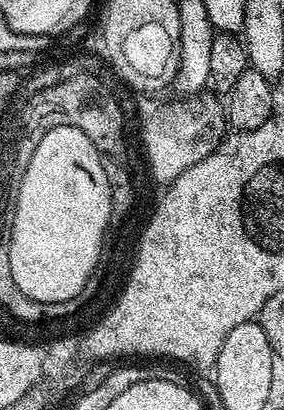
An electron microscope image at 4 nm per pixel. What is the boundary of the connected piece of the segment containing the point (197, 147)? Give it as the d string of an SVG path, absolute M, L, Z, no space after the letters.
M200 93L176 99L173 103L164 102L161 114L154 120L142 120L142 149L150 149L151 162L154 163L155 174L161 179L169 179L173 175L185 173L197 161L205 161L209 153L213 153L223 142L225 130L225 107L214 99L214 94Z

